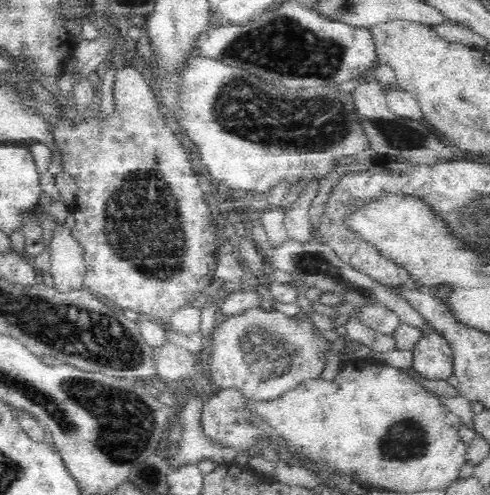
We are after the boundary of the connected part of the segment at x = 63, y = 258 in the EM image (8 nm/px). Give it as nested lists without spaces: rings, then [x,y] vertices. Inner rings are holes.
[[[61,223],[54,226],[49,251],[53,286],[59,291],[82,289],[86,272],[84,249],[71,230]]]

